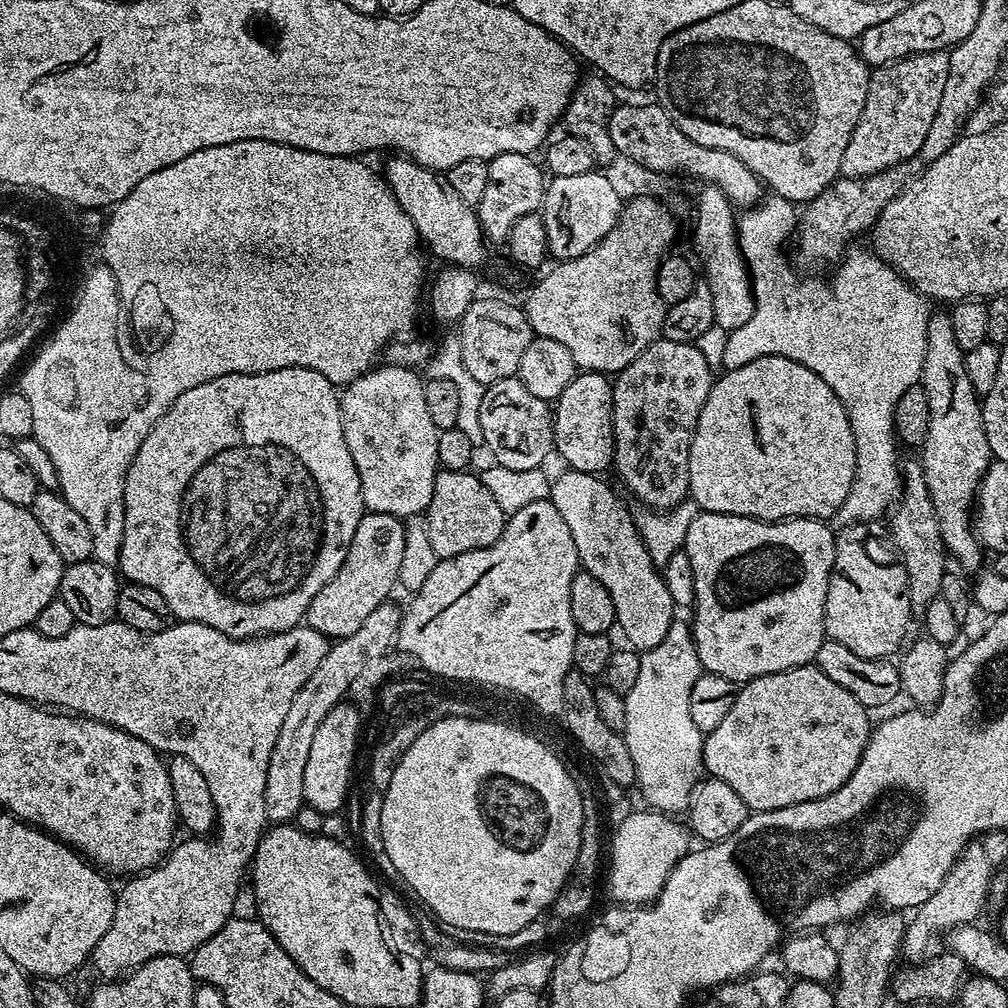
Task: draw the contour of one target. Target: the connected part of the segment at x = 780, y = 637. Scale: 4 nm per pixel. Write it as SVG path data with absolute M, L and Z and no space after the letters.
M700 512L690 522L682 551L690 554L696 591L690 627L700 667L705 673L733 682L747 682L756 676L803 668L815 661L818 646L826 639L826 590L836 557L836 532L824 524L827 523L820 518L769 522L717 512Z

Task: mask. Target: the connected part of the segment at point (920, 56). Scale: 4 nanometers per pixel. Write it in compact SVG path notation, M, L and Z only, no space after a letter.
M947 51L916 52L912 56L877 67L868 77L866 106L862 106L862 114L858 118L858 126L854 126L850 146L846 146L846 154L842 154L840 176L873 176L893 168L895 164L911 161L913 156L919 156L922 142L926 142L926 134L930 134L934 114L938 114L938 102L942 102L942 90L946 90L946 78L949 74L950 58Z

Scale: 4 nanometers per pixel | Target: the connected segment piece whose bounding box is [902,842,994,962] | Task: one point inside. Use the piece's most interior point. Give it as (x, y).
(964, 892)

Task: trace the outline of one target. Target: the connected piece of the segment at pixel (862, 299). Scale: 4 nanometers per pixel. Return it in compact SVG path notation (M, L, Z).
M768 194L761 199L760 203L745 207L743 212L744 217L741 215L738 220L740 248L752 279L753 298L756 301L756 305L748 322L743 323L742 326L732 331L713 325L696 340L695 346L702 351L707 364L714 370L721 369L719 367L724 363L725 365L722 367L729 372L733 372L734 370L738 370L738 366L746 366L746 362L754 362L758 358L766 358L767 356L790 358L794 362L798 362L802 366L814 370L814 374L818 374L818 378L822 378L822 382L826 382L826 386L830 386L830 390L834 390L834 394L842 402L842 406L850 418L850 426L856 435L856 473L854 474L854 482L852 483L850 494L839 510L839 519L842 518L841 521L844 522L869 522L868 520L876 520L884 511L887 513L895 505L902 491L902 468L901 465L896 465L896 444L898 445L898 437L895 426L895 406L898 400L902 398L904 391L908 390L910 386L921 383L922 380L924 359L926 358L926 342L928 341L929 301L921 296L891 264L887 264L882 257L872 250L869 250L869 252L849 251L841 259L835 271L831 273L831 276L833 276L829 284L824 281L824 278L805 278L803 275L798 274L797 269L790 263L786 252L783 252L784 243L787 240L789 243L798 219L798 212L792 201L775 194Z

